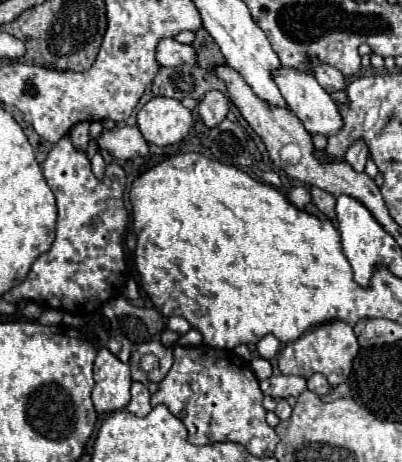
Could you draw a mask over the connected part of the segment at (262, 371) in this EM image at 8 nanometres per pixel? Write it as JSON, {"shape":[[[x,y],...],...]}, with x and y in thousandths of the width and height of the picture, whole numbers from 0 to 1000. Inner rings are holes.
{"shape":[[[652,773],[627,777],[622,794],[632,799],[632,807],[637,807],[637,816],[642,816],[647,825],[652,825],[652,820],[667,820],[667,816],[677,812],[677,790],[672,790],[662,777],[652,777]]]}

